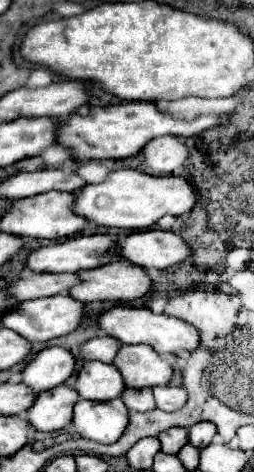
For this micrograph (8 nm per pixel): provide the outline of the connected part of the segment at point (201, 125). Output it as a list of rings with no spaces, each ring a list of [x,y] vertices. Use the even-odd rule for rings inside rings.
[[[131,101],[122,105],[94,107],[90,115],[80,117],[72,115],[58,127],[58,143],[72,149],[78,161],[88,159],[126,159],[142,151],[142,147],[154,137],[162,135],[178,135],[178,137],[198,137],[206,129],[214,129],[218,125],[226,125],[230,113],[200,113],[196,119],[176,119],[166,111],[160,111],[152,102]]]

